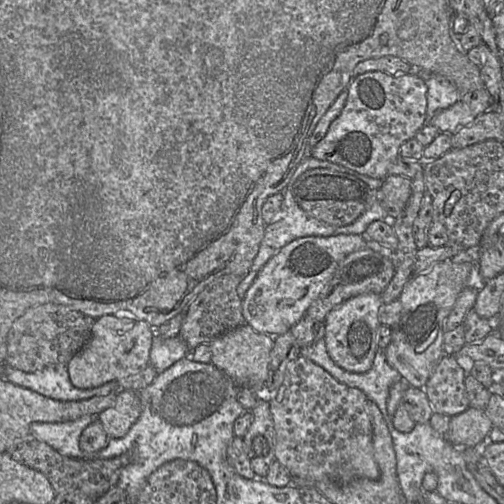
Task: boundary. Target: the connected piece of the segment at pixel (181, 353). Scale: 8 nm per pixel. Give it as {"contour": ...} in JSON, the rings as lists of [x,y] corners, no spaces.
{"contour":[[[157,334],[154,335],[149,364],[156,369],[158,374],[187,356],[189,356],[189,348],[179,336],[162,338]]]}

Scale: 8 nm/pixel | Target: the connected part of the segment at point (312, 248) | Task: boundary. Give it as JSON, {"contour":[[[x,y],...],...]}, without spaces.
{"contour":[[[365,234],[307,236],[284,245],[259,270],[245,296],[241,299],[242,315],[247,325],[272,337],[291,331],[301,320],[311,303],[333,277],[339,263],[350,253],[369,248],[391,260],[395,267],[400,261],[396,250],[366,237]]]}

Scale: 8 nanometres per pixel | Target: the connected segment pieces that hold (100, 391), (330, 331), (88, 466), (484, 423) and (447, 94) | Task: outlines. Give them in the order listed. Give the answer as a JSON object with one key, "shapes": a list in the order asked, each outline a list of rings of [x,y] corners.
{"shapes":[[[[64,364],[48,366],[33,373],[6,366],[3,378],[14,385],[59,401],[79,401],[106,396],[120,390],[117,381],[110,381],[96,388],[76,388],[71,383],[67,366]]],[[[366,293],[354,296],[332,309],[324,321],[324,341],[333,362],[349,372],[367,372],[379,349],[377,333],[380,326],[378,311],[382,305],[381,295]]],[[[32,434],[11,446],[6,453],[15,461],[43,473],[51,483],[56,495],[84,494],[95,500],[117,485],[121,469],[129,464],[129,456],[126,453],[110,459],[92,460],[63,456]]],[[[469,406],[464,412],[450,418],[445,438],[455,447],[479,447],[487,441],[493,427],[484,410]]],[[[424,74],[427,85],[426,123],[439,111],[461,100],[461,93],[446,78],[433,74]]]]}

